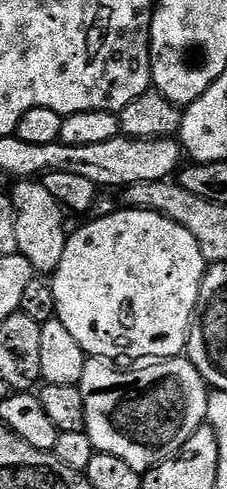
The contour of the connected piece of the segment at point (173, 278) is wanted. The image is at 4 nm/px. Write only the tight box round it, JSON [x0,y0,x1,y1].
[50,207,206,362]

